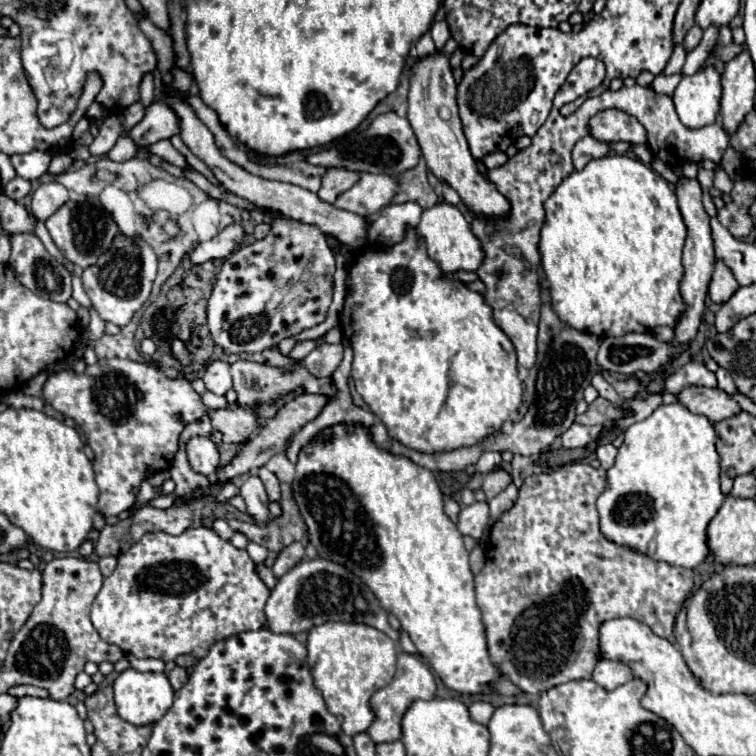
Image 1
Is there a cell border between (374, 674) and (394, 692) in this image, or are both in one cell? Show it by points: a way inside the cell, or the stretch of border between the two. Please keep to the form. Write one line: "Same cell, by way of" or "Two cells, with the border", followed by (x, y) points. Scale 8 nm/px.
Two cells, with the border (366, 732), (374, 721), (370, 698), (380, 688), (384, 688), (384, 686), (392, 682), (399, 652)

